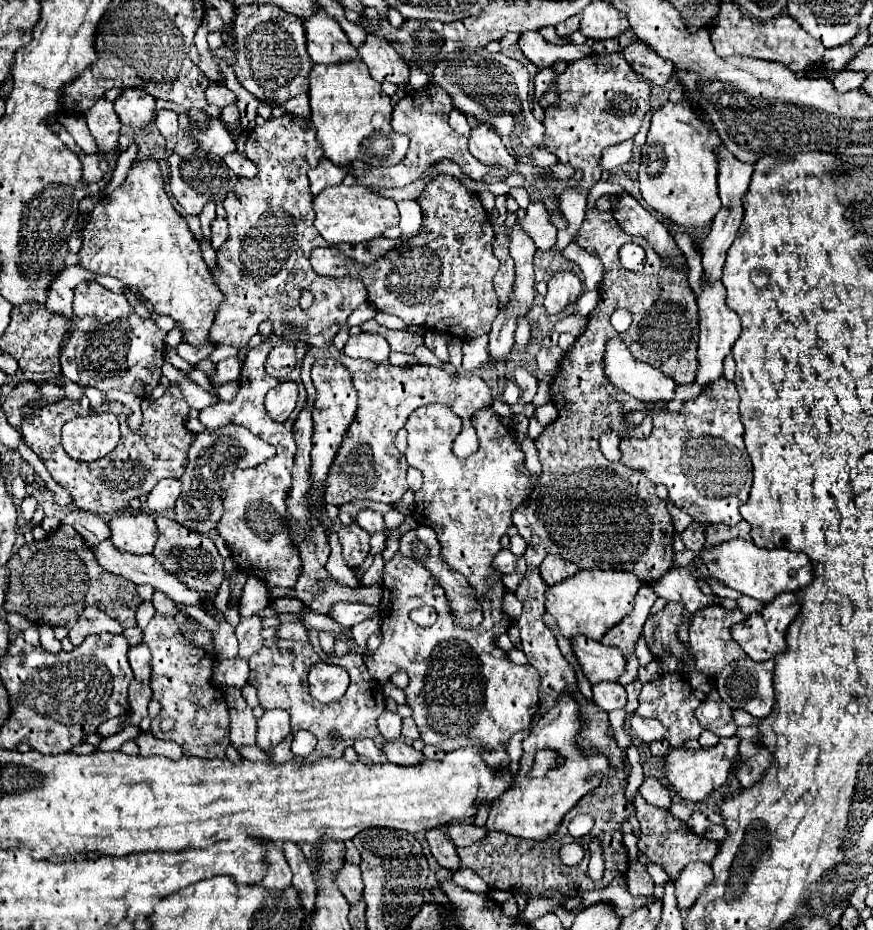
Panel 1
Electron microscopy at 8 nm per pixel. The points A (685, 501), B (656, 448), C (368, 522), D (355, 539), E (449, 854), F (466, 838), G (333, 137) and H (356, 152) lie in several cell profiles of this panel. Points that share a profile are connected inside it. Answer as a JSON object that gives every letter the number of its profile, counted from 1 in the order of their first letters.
{"A":1,"B":1,"C":2,"D":3,"E":4,"F":5,"G":6,"H":6}

